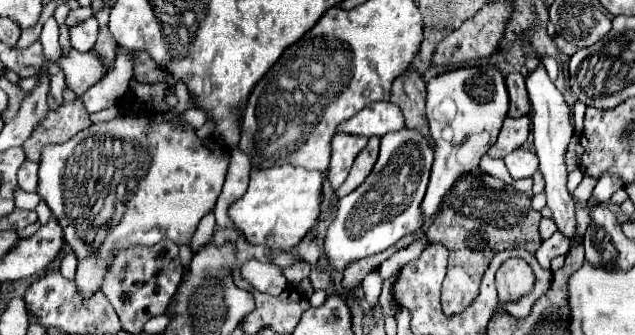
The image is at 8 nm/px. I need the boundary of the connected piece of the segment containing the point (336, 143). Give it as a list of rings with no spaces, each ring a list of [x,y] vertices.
[[[342,135],[332,137],[332,159],[328,167],[328,181],[332,191],[336,191],[344,183],[356,155],[364,149],[366,143],[368,143],[366,137],[342,137]]]

